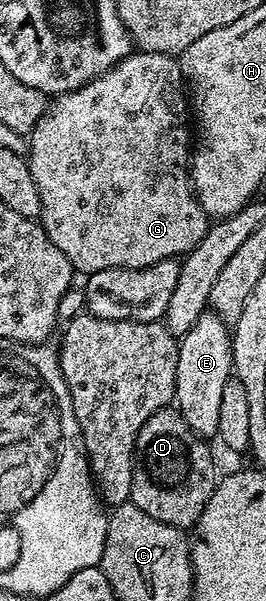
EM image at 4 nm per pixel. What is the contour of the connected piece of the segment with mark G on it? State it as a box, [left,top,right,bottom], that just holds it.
[27,50,209,273]

